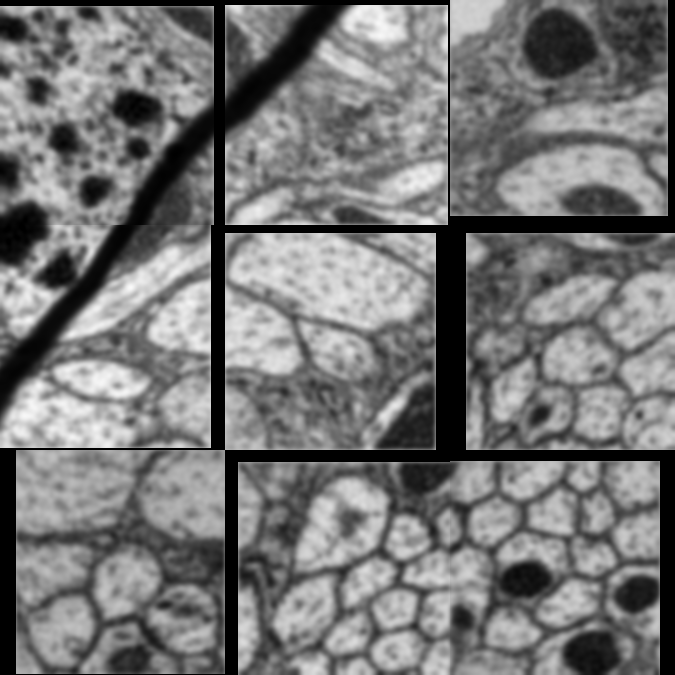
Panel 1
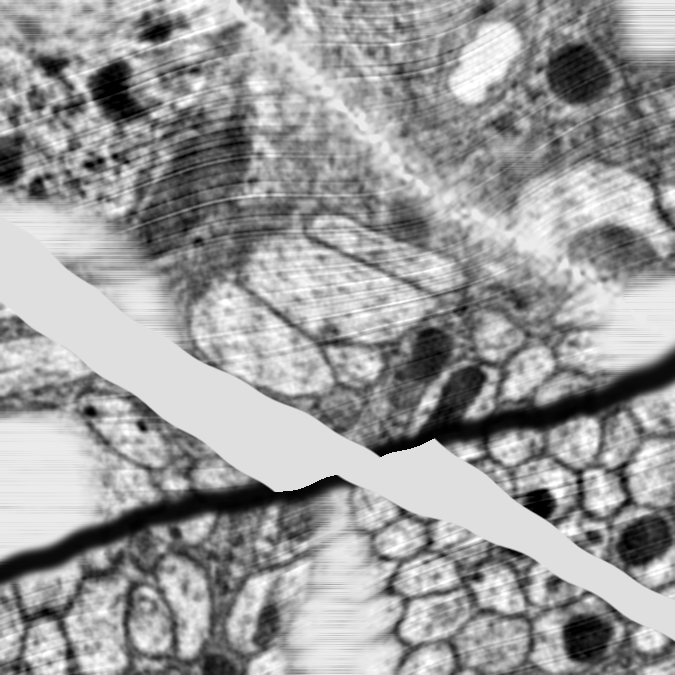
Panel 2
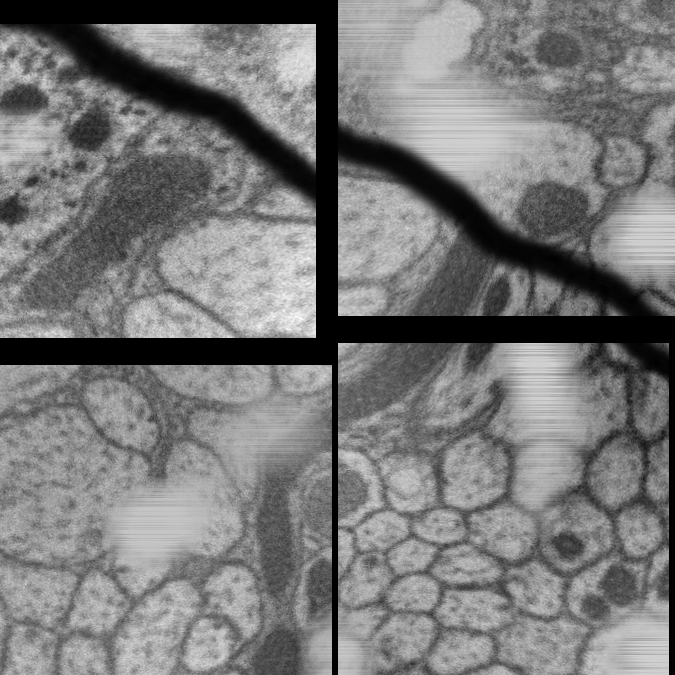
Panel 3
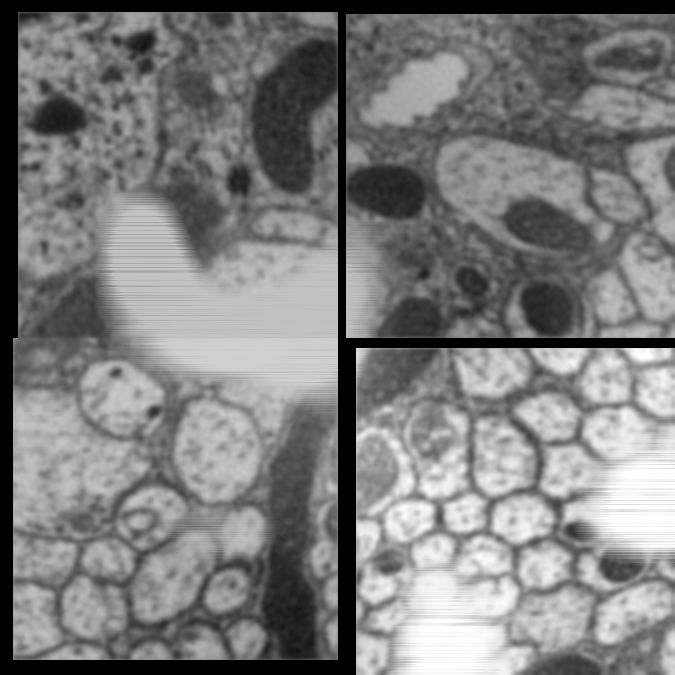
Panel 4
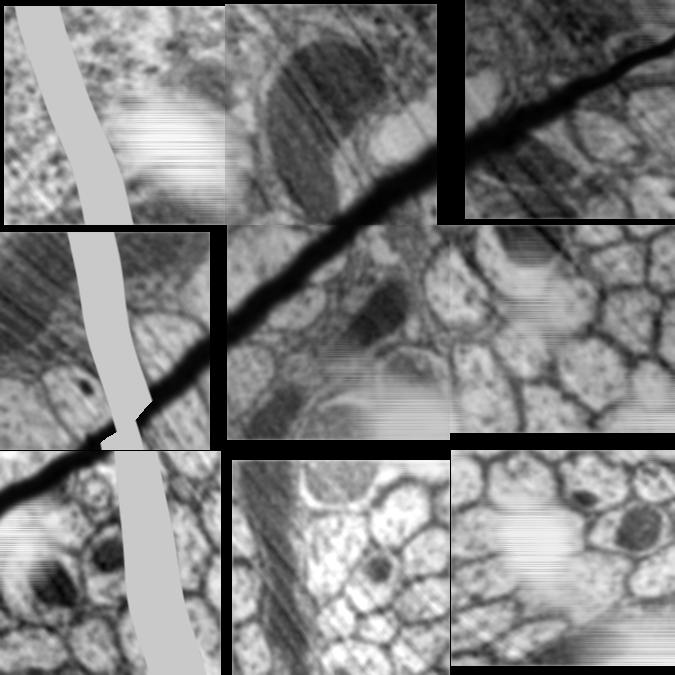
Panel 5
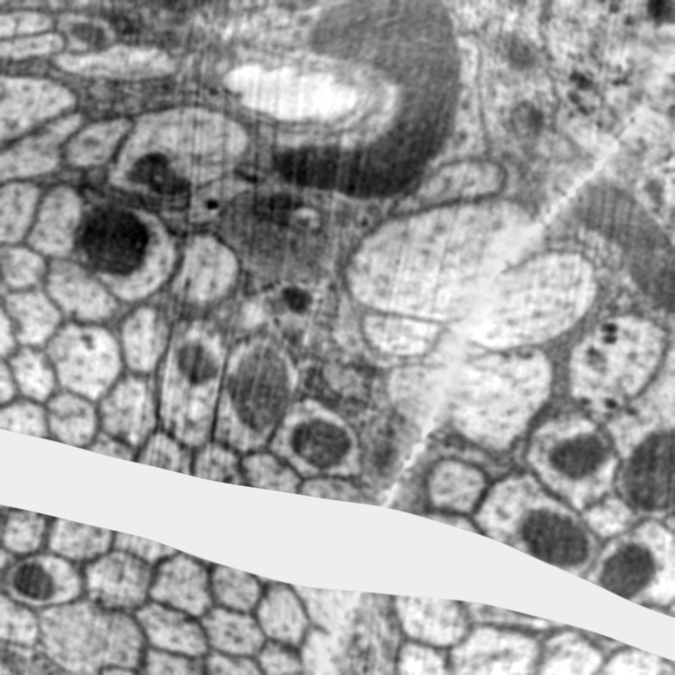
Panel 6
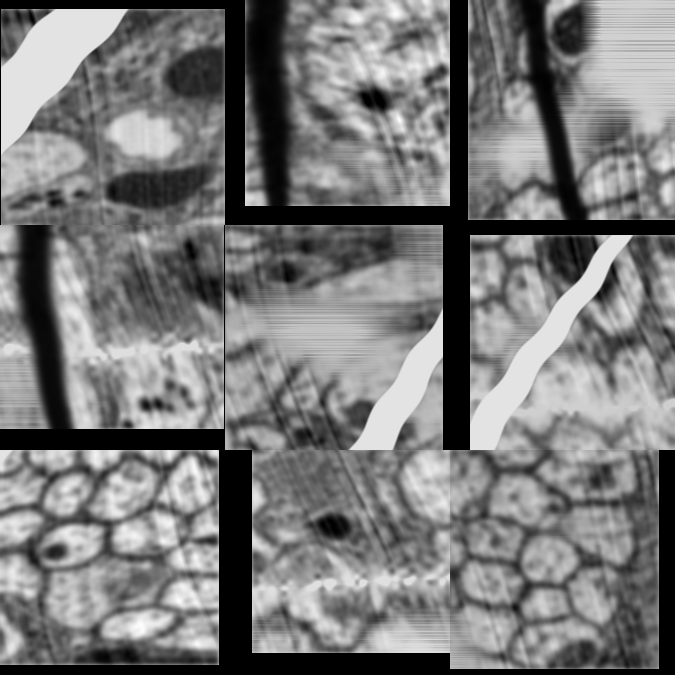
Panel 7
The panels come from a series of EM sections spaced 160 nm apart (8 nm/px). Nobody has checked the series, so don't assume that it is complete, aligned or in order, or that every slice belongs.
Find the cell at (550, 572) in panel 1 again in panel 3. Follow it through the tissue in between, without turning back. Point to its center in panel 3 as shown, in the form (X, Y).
(571, 532)

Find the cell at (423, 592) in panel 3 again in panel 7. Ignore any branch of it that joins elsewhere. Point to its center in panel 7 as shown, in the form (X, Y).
(492, 583)

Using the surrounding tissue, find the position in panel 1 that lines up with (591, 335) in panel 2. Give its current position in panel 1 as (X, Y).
(584, 324)

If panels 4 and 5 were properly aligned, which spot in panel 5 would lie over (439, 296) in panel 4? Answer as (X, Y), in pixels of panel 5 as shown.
(422, 257)

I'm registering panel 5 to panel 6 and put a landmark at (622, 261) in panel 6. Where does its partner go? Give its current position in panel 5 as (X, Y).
(39, 306)

